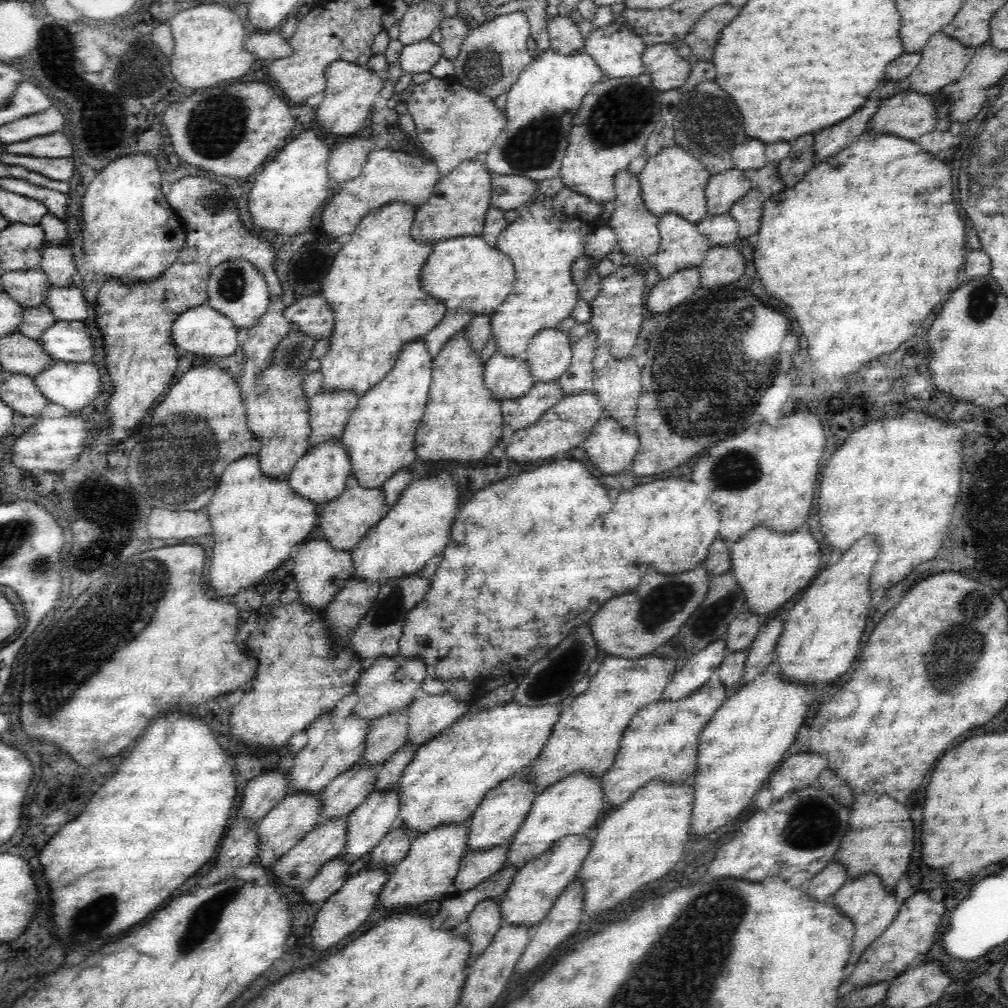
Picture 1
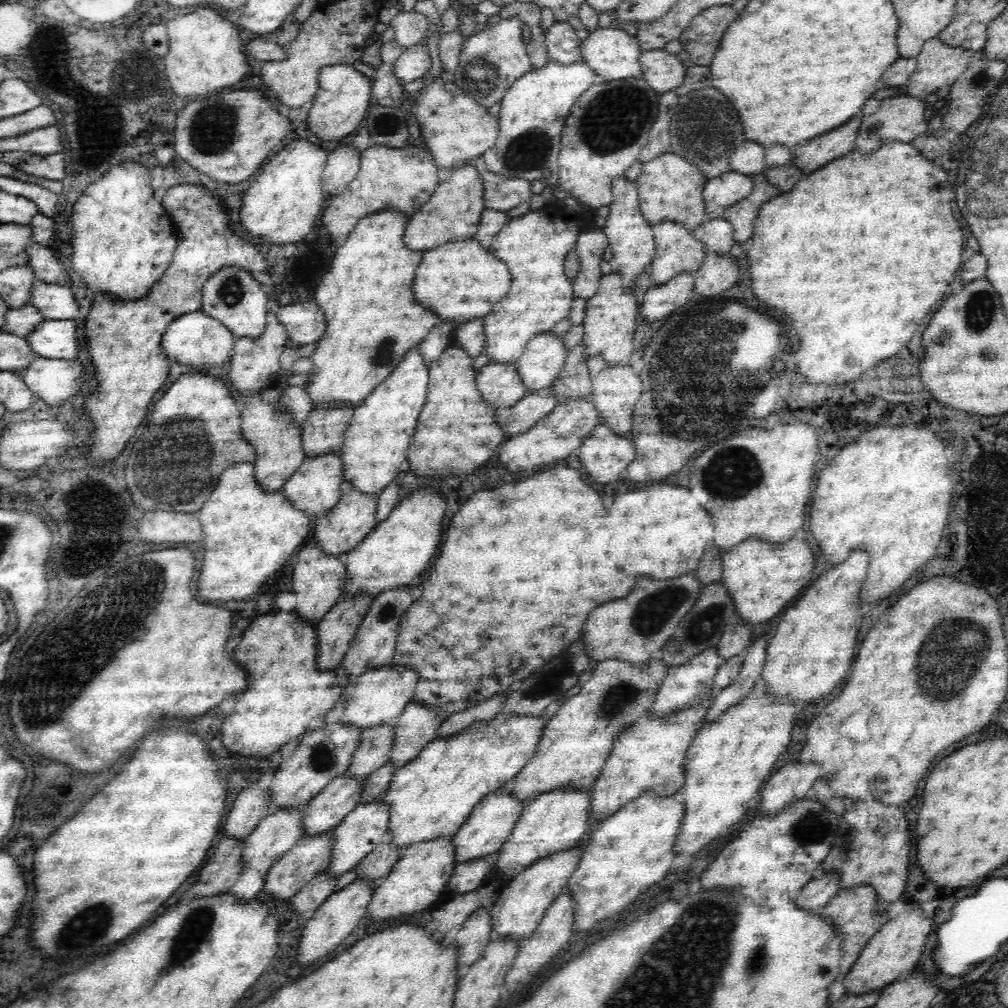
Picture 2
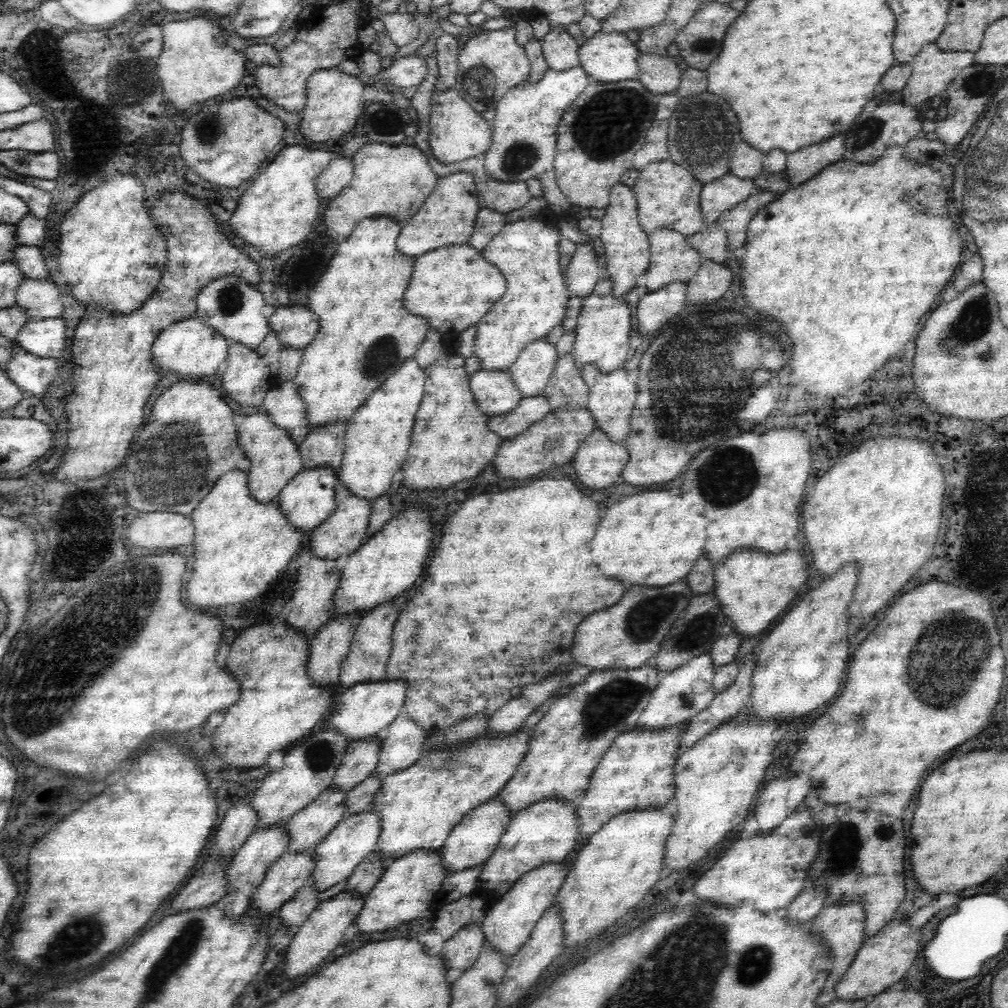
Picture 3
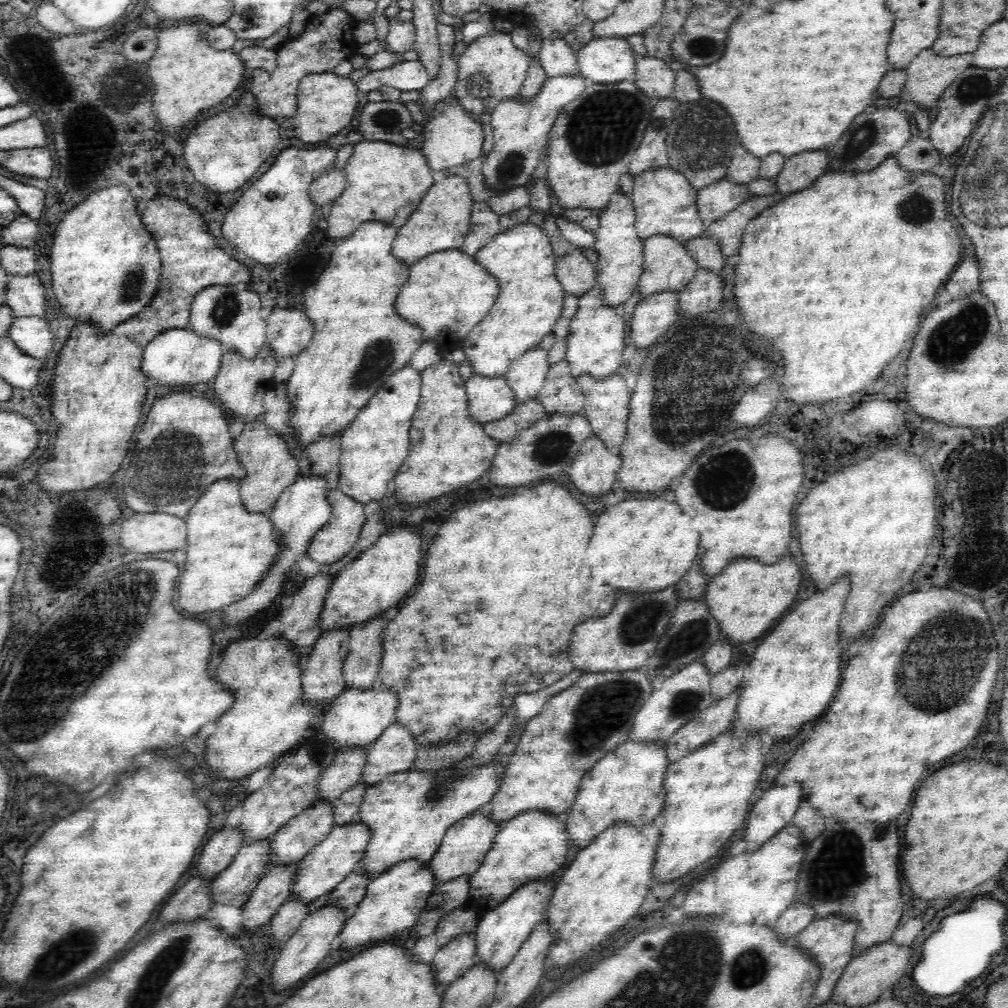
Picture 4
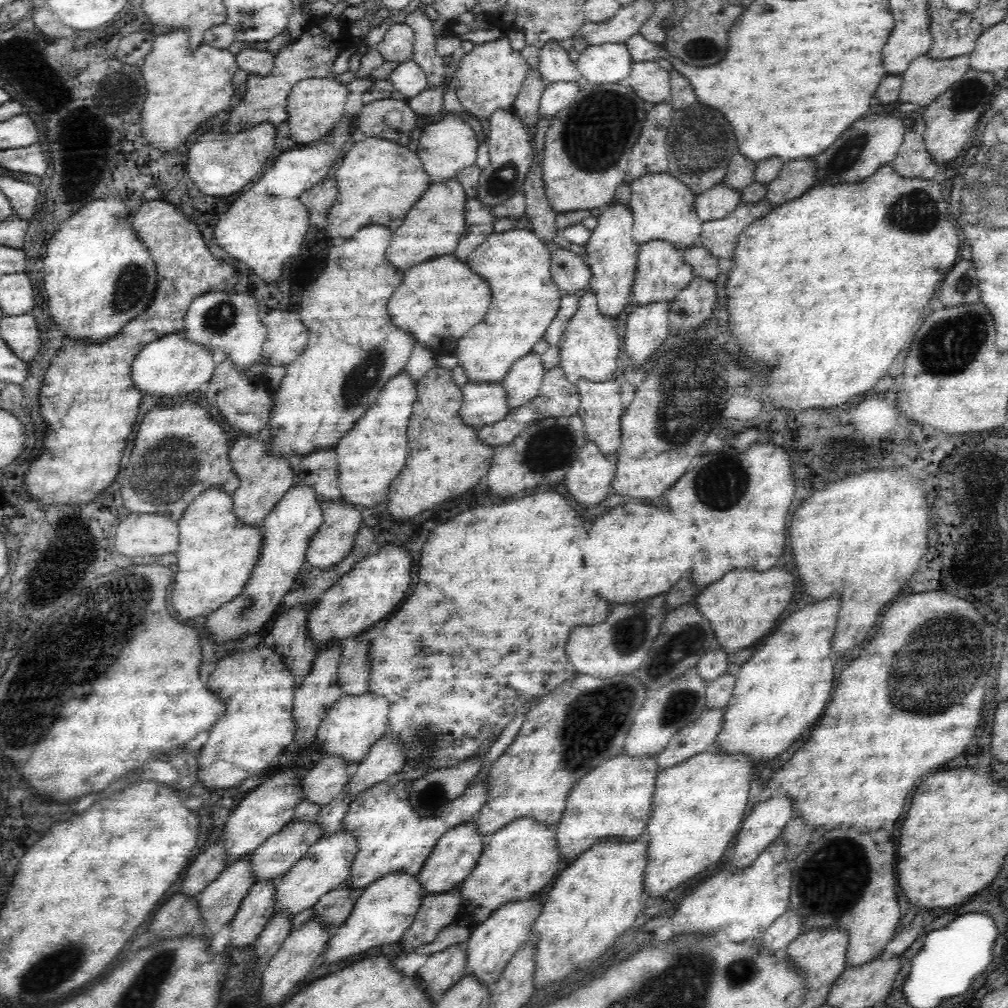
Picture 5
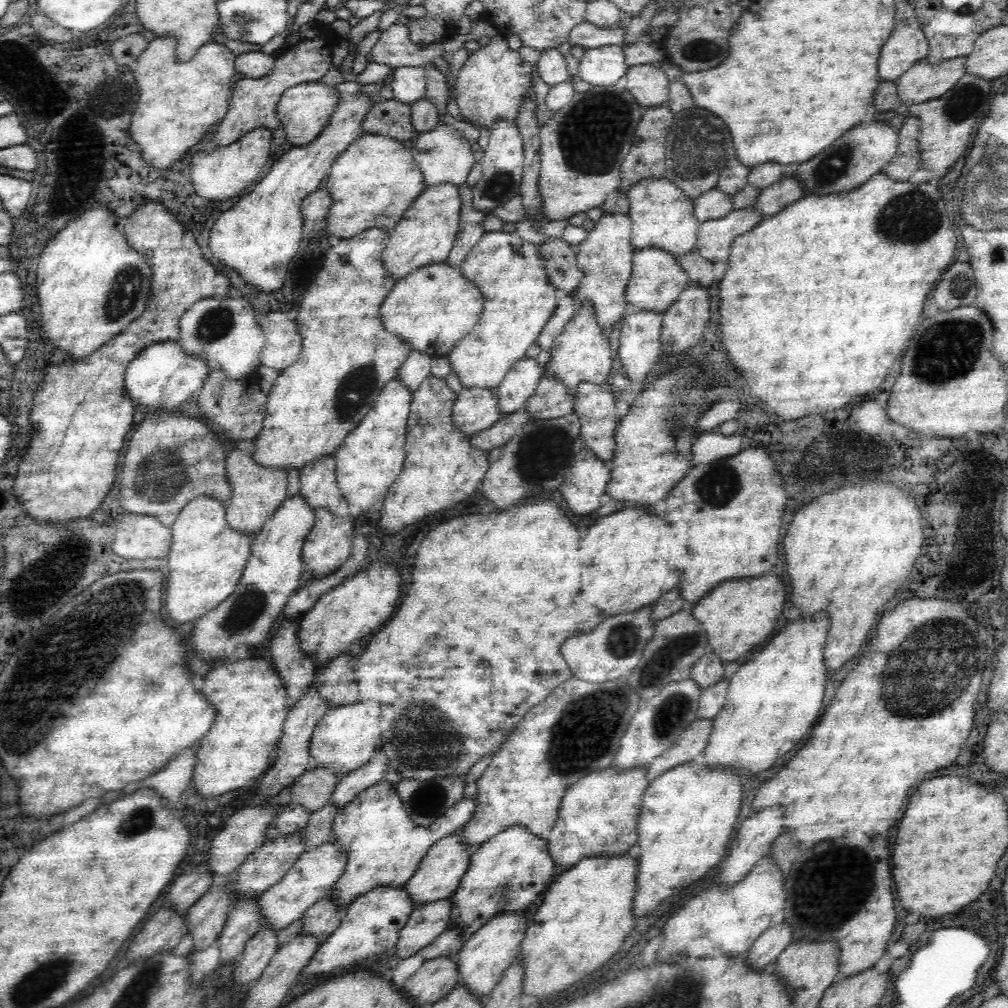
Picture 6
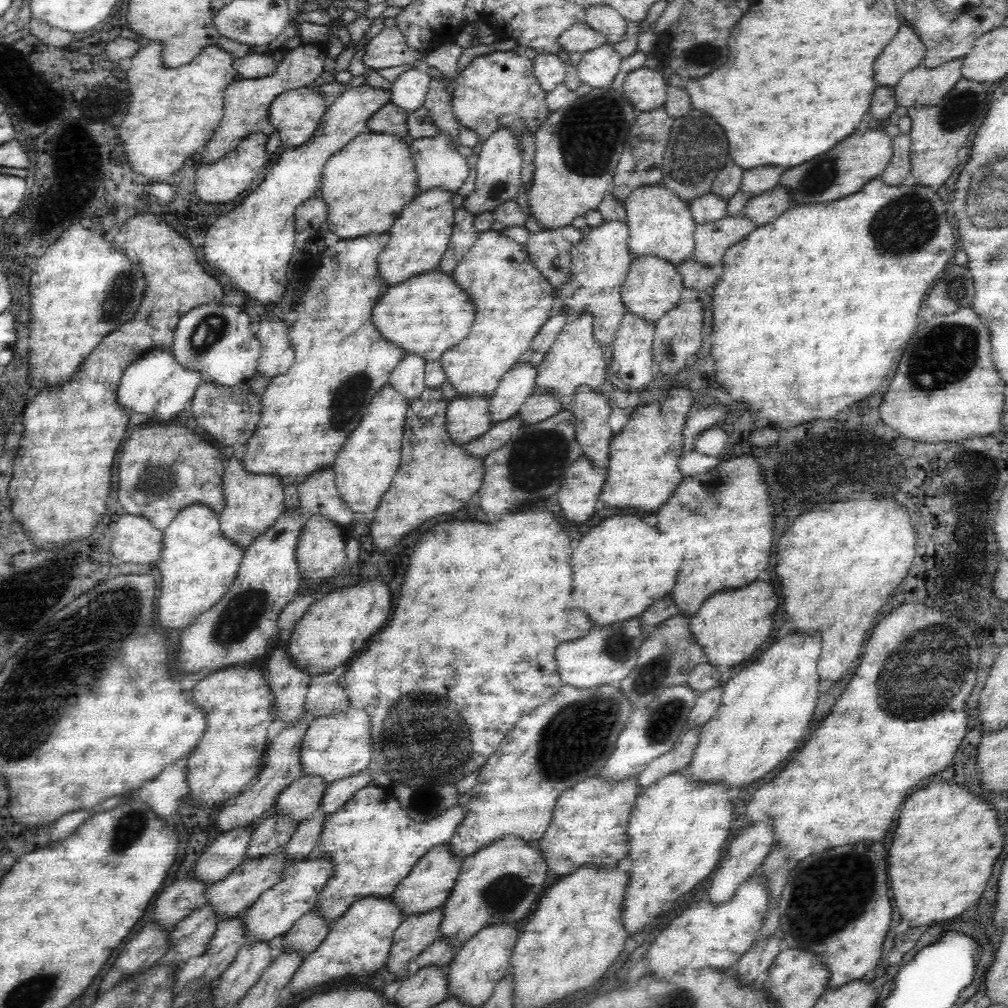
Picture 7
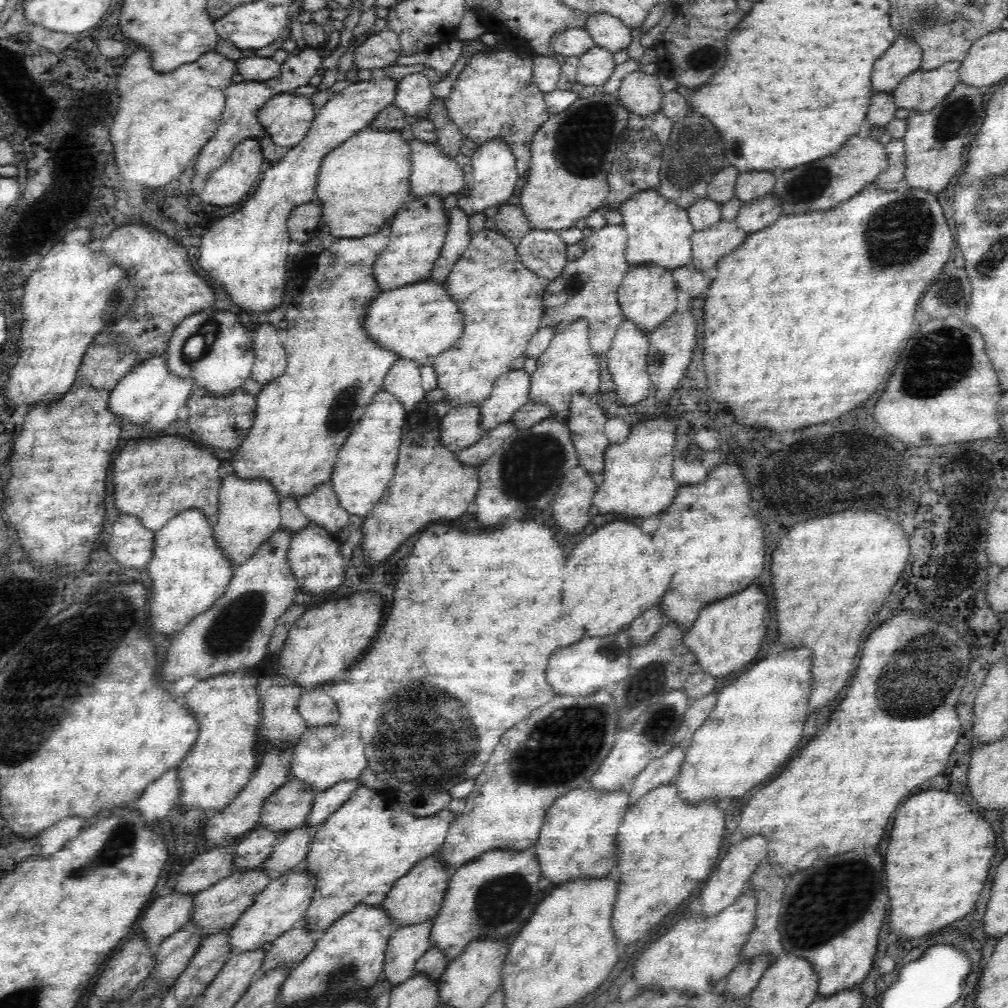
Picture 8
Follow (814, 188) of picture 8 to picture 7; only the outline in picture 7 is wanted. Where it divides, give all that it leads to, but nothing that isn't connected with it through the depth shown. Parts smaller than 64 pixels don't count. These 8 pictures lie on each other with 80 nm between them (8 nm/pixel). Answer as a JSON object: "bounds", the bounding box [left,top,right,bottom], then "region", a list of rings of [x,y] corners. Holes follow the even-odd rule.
{"bounds":[779,128,894,206],"region":[[[867,128],[864,132],[854,132],[850,138],[842,140],[842,144],[836,144],[822,156],[787,168],[782,173],[779,185],[787,188],[794,206],[833,202],[858,192],[867,181],[879,177],[890,162],[893,149],[894,138],[890,138],[884,129]]]}

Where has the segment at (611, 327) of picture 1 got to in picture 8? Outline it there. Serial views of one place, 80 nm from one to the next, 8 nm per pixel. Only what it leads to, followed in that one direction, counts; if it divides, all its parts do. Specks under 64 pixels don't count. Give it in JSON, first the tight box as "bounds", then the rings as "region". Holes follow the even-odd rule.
{"bounds":[528,319,601,420],"region":[[[586,319],[574,320],[561,326],[550,346],[539,356],[538,366],[531,374],[528,400],[543,402],[552,408],[551,414],[557,420],[570,416],[569,404],[573,395],[595,396],[601,383],[601,366],[598,354],[593,354],[589,341]]]}

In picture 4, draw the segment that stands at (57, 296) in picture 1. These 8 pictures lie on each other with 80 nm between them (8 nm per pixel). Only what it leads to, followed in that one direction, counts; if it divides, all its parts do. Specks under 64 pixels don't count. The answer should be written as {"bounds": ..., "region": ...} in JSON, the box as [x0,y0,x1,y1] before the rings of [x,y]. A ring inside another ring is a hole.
{"bounds":[5,275,48,317],"region":[[[12,275],[7,282],[5,305],[12,309],[16,317],[44,317],[48,310],[48,295],[39,276]]]}

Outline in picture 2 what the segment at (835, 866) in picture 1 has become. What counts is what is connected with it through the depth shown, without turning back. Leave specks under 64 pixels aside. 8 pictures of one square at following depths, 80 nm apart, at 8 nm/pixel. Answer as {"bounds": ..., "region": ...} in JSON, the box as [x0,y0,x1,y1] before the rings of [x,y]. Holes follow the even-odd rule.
{"bounds":[795,872,841,910],"region":[[[833,872],[820,873],[820,877],[812,878],[806,883],[804,890],[800,890],[795,895],[796,905],[803,910],[823,908],[840,890],[840,881],[841,878],[838,874],[833,874]]]}

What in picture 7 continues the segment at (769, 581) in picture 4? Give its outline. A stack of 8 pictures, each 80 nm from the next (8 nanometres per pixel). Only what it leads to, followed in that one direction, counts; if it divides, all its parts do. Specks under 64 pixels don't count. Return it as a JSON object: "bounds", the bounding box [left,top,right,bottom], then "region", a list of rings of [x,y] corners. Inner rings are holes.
{"bounds":[690,580,778,666],"region":[[[755,580],[746,587],[721,591],[702,602],[690,619],[696,642],[703,648],[711,666],[736,666],[750,658],[752,652],[766,642],[774,628],[774,612],[778,610],[778,594],[770,582]]]}

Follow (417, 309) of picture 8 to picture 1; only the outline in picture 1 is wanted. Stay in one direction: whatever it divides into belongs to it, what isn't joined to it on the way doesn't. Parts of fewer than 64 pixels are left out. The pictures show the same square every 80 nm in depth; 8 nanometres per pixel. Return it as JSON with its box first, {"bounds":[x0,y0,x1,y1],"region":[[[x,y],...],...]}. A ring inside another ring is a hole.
{"bounds":[420,234,515,315],"region":[[[472,234],[436,243],[422,267],[420,279],[427,294],[438,299],[447,311],[493,315],[512,292],[515,268],[508,255],[504,255],[496,246],[490,246],[480,234]]]}

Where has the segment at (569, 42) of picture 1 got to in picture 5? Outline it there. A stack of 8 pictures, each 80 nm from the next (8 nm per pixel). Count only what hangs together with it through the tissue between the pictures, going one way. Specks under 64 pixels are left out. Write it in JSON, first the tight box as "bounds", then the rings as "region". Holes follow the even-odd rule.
{"bounds":[539,40,582,83],"region":[[[555,40],[544,44],[539,50],[539,69],[542,79],[546,83],[560,81],[582,80],[582,74],[575,65],[575,61],[570,59],[568,50],[564,49]]]}

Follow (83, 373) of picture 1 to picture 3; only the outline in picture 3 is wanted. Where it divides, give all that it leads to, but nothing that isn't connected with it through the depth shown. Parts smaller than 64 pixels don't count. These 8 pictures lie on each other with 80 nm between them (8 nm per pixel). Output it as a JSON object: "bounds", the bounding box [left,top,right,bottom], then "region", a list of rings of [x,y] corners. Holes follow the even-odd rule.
{"bounds":[2,344,62,399],"region":[[[16,344],[11,346],[11,361],[2,369],[25,393],[41,399],[61,380],[62,368],[60,359],[34,356]]]}

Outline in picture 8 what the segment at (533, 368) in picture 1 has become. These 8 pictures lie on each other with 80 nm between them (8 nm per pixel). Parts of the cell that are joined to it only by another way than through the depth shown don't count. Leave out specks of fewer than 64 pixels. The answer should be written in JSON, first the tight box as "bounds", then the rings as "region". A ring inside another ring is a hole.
{"bounds":[479,368,531,431],"region":[[[523,368],[512,369],[498,378],[490,396],[481,402],[481,421],[479,424],[484,430],[488,431],[490,428],[496,428],[502,422],[510,421],[514,413],[528,402],[530,379],[531,374],[528,374]]]}

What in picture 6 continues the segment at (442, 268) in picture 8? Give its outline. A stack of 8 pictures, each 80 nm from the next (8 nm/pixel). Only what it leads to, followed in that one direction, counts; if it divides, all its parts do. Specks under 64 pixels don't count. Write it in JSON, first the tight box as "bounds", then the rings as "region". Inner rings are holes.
{"bounds":[447,184,488,266],"region":[[[462,184],[459,186],[461,196],[460,227],[454,241],[452,250],[447,258],[449,266],[460,266],[466,260],[471,248],[486,233],[484,220],[488,218],[488,210],[475,210],[473,208],[473,192],[470,187]]]}

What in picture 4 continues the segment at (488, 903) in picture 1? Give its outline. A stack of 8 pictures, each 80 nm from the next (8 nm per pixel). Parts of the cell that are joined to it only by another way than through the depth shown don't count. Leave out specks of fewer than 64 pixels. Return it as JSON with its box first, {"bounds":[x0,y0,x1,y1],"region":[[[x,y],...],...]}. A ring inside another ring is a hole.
{"bounds":[431,932,475,986],"region":[[[462,932],[439,948],[431,961],[435,979],[441,986],[460,978],[472,966],[475,966],[475,933]]]}

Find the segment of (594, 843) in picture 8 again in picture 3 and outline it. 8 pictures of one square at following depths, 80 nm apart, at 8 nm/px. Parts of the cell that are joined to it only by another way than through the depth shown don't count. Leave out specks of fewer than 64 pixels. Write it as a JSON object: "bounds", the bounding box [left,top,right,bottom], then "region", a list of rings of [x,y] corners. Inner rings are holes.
{"bounds":[575,720,689,838],"region":[[[689,720],[664,731],[639,730],[636,726],[614,740],[599,760],[583,796],[578,800],[575,814],[580,836],[587,838],[600,830],[614,816],[626,811],[644,811],[669,806],[674,796],[674,767],[679,752],[679,737],[687,729]]]}

